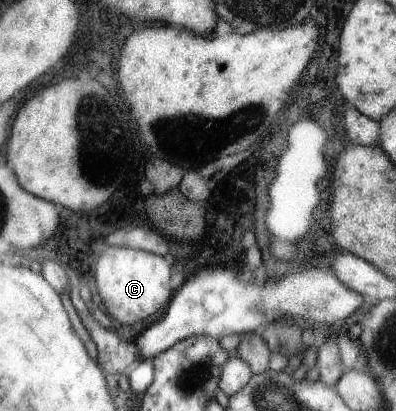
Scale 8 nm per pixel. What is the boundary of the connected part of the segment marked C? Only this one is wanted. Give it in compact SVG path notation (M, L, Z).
M113 246L103 252L95 268L101 310L123 326L153 316L171 299L169 264L160 255L128 247Z

